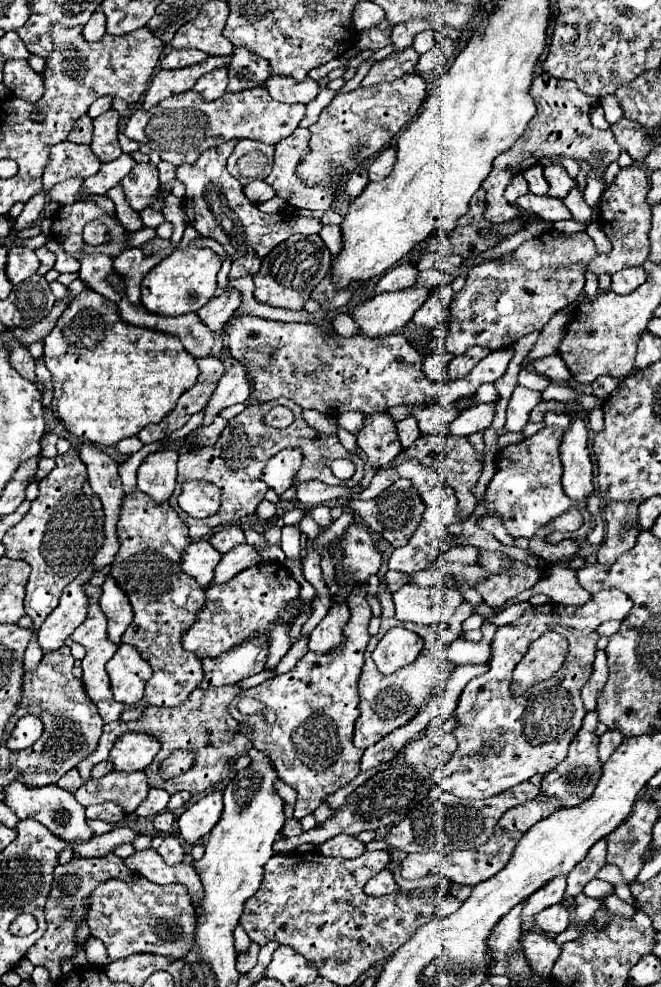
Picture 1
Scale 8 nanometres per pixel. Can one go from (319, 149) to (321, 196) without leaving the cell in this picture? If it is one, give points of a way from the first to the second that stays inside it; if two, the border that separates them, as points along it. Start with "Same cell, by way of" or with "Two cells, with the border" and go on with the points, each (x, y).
Two cells, with the border (301, 179), (307, 186), (327, 185), (333, 172), (340, 169)

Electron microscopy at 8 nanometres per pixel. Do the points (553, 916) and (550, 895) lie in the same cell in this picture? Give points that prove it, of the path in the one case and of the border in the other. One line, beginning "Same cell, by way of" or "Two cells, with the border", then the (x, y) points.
Two cells, with the border (536, 929), (535, 916), (538, 913), (541, 913), (544, 909), (547, 909), (548, 907), (552, 907), (552, 905), (564, 903)

